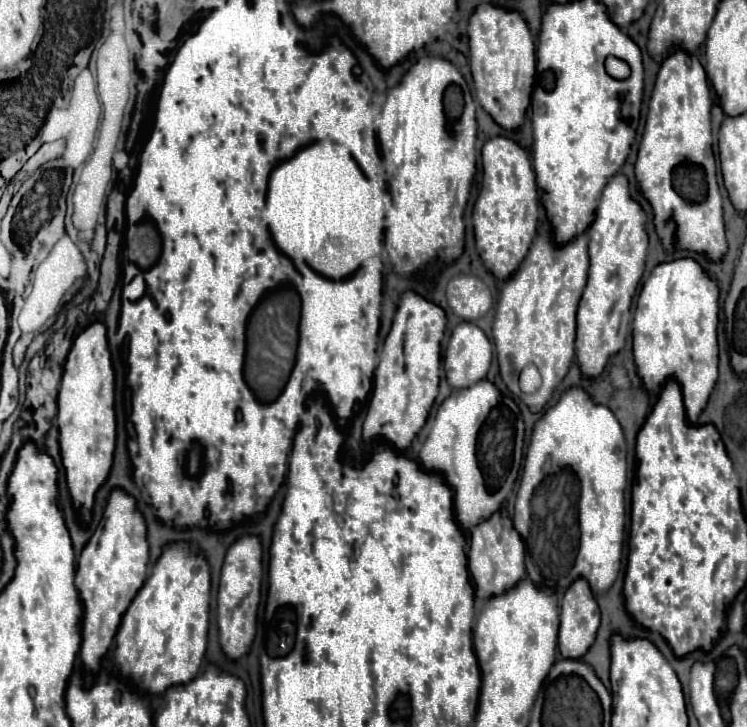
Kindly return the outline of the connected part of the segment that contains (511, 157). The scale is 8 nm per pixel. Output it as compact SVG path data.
M490 139L482 149L482 165L484 183L472 213L476 249L488 271L498 281L504 281L508 273L516 273L516 265L524 261L524 253L528 253L528 245L532 245L532 237L536 237L536 225L542 217L540 189L528 153L512 139Z

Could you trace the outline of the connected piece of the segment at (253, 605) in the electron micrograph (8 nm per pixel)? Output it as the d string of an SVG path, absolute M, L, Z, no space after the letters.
M242 537L226 553L220 587L218 587L218 629L220 645L228 659L236 661L248 653L254 633L256 633L256 609L260 601L260 581L262 581L262 563L260 563L260 539Z

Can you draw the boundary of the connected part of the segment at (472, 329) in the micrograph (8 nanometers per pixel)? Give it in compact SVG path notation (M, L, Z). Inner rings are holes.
M460 323L446 347L446 379L452 389L466 389L476 381L486 379L492 363L492 345L480 327Z

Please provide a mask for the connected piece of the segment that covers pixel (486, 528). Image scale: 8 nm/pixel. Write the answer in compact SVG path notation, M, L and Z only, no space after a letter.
M494 513L488 521L476 525L470 531L468 573L470 573L478 599L488 599L488 597L492 597L492 593L500 593L500 589L508 589L508 585L516 585L516 581L520 581L520 577L526 577L524 543L508 515Z

